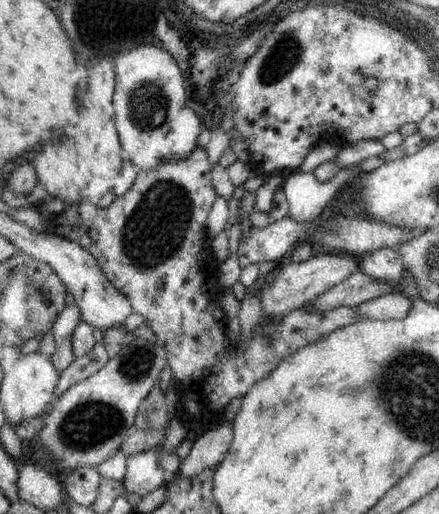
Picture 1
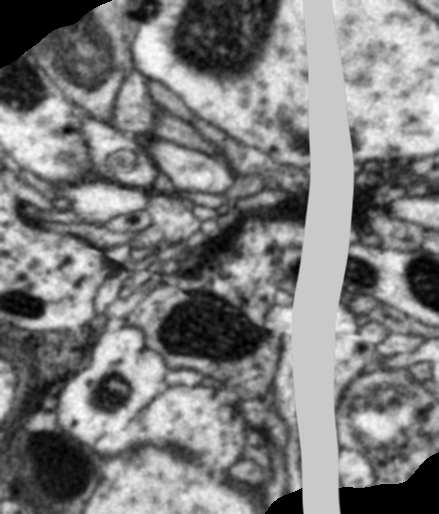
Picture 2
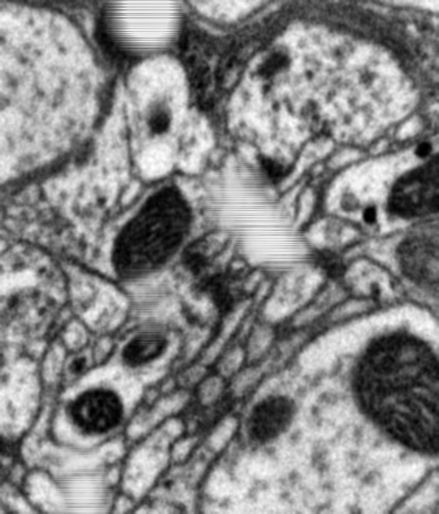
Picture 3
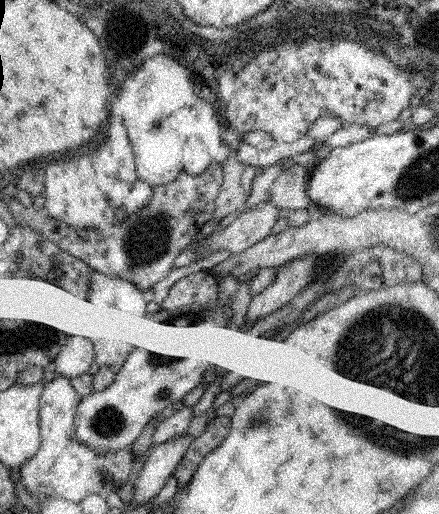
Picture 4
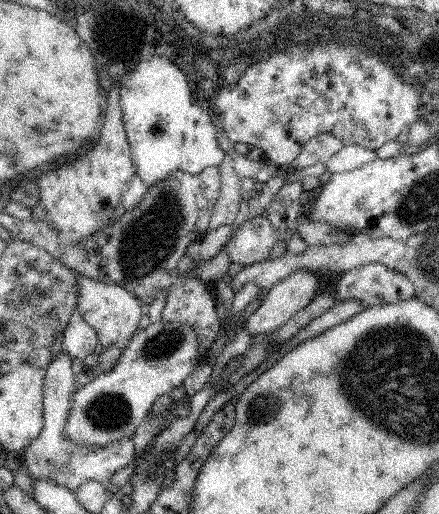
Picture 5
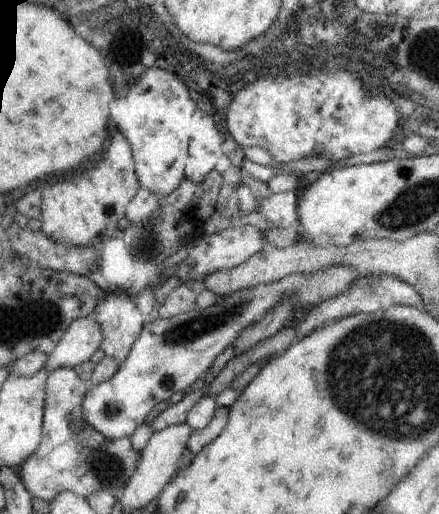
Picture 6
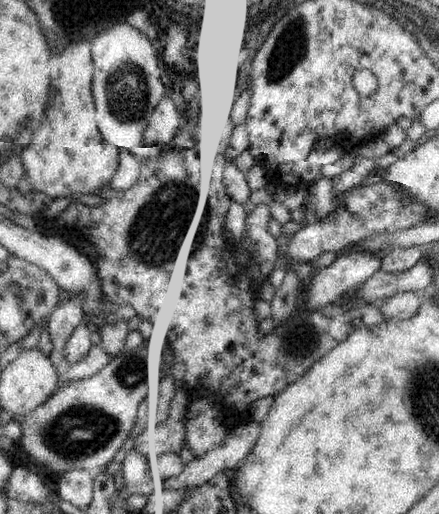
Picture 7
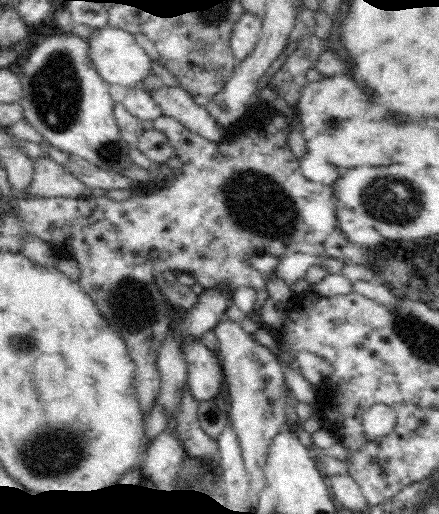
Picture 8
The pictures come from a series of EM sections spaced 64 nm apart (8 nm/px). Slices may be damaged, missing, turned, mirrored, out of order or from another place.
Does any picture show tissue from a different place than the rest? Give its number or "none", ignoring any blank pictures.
none

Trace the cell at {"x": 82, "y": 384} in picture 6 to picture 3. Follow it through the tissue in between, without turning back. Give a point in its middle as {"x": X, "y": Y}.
{"x": 38, "y": 451}

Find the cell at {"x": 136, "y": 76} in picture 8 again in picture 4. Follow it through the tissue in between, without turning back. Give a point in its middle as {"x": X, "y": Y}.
{"x": 13, "y": 429}

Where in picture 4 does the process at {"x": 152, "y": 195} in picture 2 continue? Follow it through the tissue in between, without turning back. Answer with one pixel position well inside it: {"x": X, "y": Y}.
{"x": 252, "y": 227}

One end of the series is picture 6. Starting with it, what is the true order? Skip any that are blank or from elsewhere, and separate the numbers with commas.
6, 4, 5, 3, 2, 1, 7, 8

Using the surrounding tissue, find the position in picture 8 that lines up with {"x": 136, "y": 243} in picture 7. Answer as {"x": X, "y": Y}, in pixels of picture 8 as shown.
{"x": 242, "y": 172}

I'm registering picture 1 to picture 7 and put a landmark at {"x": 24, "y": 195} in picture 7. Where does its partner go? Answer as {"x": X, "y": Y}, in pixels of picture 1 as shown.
{"x": 37, "y": 196}

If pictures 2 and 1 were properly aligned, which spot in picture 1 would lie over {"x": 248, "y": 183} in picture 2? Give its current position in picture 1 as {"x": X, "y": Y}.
{"x": 249, "y": 340}

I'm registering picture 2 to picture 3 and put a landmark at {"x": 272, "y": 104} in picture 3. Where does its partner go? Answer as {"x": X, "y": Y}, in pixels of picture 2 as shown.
{"x": 57, "y": 290}

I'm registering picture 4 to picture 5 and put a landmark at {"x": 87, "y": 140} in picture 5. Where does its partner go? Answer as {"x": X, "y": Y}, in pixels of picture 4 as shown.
{"x": 89, "y": 130}

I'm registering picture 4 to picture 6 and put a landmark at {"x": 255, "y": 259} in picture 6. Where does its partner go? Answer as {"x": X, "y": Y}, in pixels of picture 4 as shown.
{"x": 259, "y": 242}

